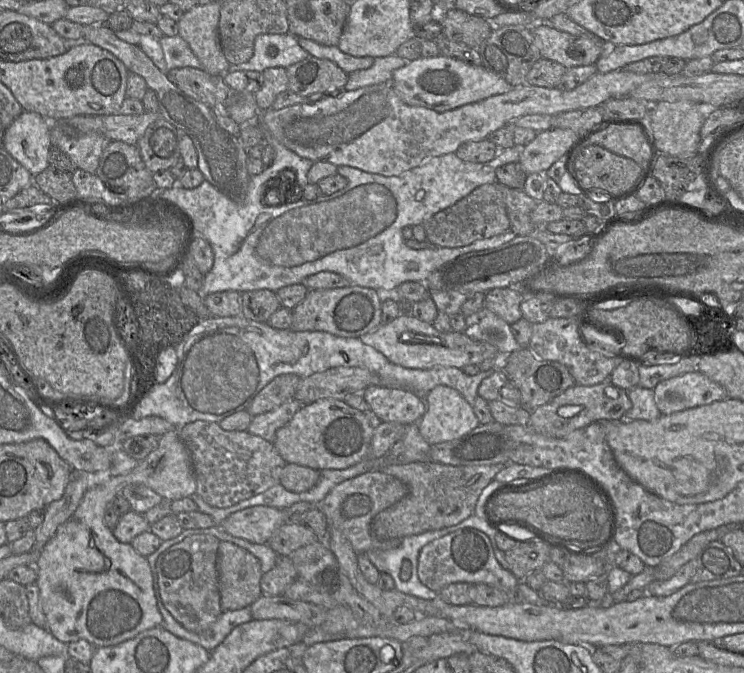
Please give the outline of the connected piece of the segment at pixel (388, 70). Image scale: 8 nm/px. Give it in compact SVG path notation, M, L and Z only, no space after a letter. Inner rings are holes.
M395 54L377 57L368 69L350 74L344 90L353 91L370 85L391 82L393 72L407 65L408 62L410 61Z

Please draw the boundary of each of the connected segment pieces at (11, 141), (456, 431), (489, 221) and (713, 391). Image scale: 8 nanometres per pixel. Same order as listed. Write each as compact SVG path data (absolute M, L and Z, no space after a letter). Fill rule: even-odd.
M22 112L9 127L2 150L32 176L49 166L51 124L35 112Z
M436 386L424 401L426 411L418 428L430 445L456 440L480 425L472 406L451 387Z
M498 182L483 184L455 204L431 216L422 224L427 240L438 247L456 248L510 231L510 219L503 201L503 187L506 186Z
M700 371L688 372L659 382L654 391L654 401L661 414L672 414L689 408L711 404L728 398L726 389Z

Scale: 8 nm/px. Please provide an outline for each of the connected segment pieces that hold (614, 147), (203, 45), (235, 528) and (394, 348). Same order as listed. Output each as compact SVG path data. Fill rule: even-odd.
M612 125L590 137L583 147L601 146L610 152L632 159L644 169L648 166L645 134L635 125Z
M211 1L185 12L178 21L178 35L188 43L204 71L213 76L223 75L230 68L219 38L220 10L221 3Z
M252 506L229 515L218 524L228 534L256 544L267 544L274 532L285 523L283 509Z
M401 314L389 323L382 323L375 330L362 335L360 339L364 344L381 352L390 362L410 369L429 369L435 366L462 369L471 364L479 365L485 359L499 354L495 346L474 340L464 332L442 333L432 324L407 314ZM414 334L424 335L424 342L414 342Z

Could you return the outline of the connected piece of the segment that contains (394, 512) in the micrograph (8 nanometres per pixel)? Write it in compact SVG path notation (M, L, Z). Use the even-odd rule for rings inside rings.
M413 462L386 466L378 471L394 476L408 487L407 495L371 520L371 535L377 540L401 539L456 525L474 514L477 500L505 465L453 466Z

